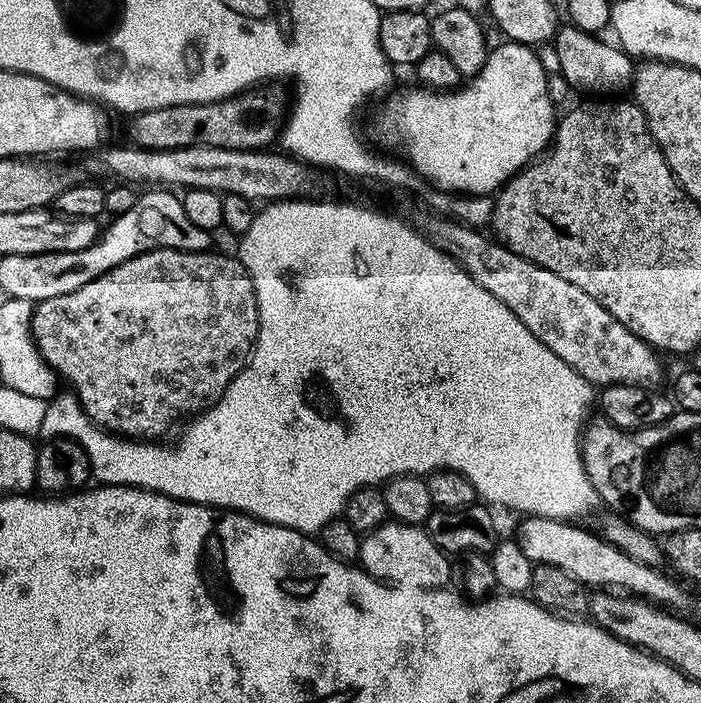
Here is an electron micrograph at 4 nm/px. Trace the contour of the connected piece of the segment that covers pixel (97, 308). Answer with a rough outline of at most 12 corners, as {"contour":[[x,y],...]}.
{"contour":[[155,248],[35,305],[99,428],[218,403],[260,333],[235,255]]}

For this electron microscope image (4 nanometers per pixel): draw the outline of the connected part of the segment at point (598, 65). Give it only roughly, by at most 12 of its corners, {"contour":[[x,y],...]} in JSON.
{"contour":[[571,24],[554,37],[569,89],[631,89],[633,57]]}

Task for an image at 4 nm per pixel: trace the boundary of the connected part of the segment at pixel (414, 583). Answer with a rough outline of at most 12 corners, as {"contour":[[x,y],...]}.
{"contour":[[389,519],[358,564],[397,588],[442,588],[449,553],[427,527]]}

